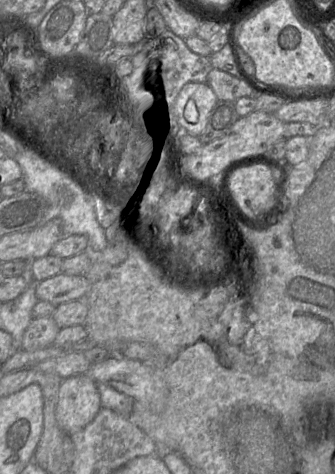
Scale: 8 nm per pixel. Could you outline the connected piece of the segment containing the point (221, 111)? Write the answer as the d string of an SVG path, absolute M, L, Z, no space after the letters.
M218 100L209 114L204 131L199 136L200 142L205 145L224 136L238 119L235 102Z

